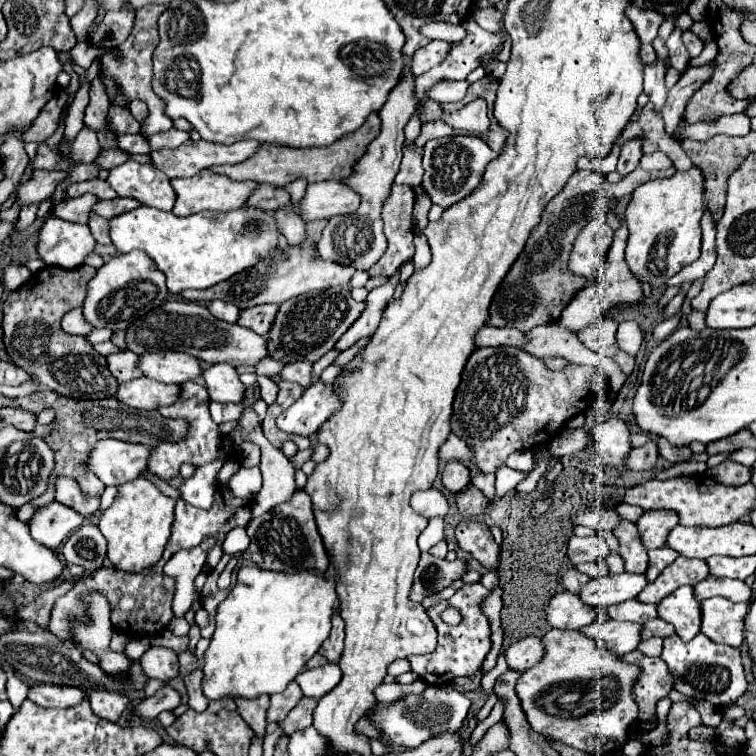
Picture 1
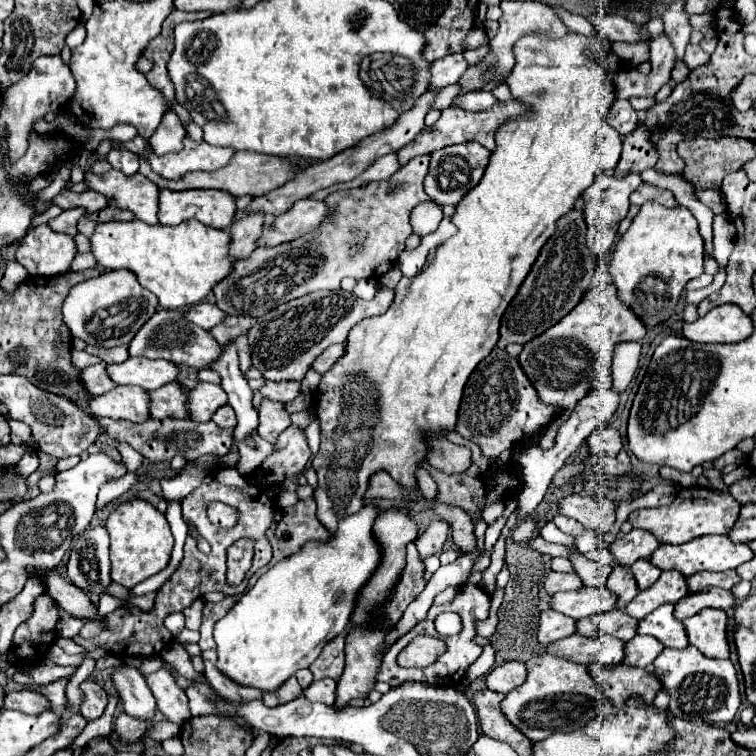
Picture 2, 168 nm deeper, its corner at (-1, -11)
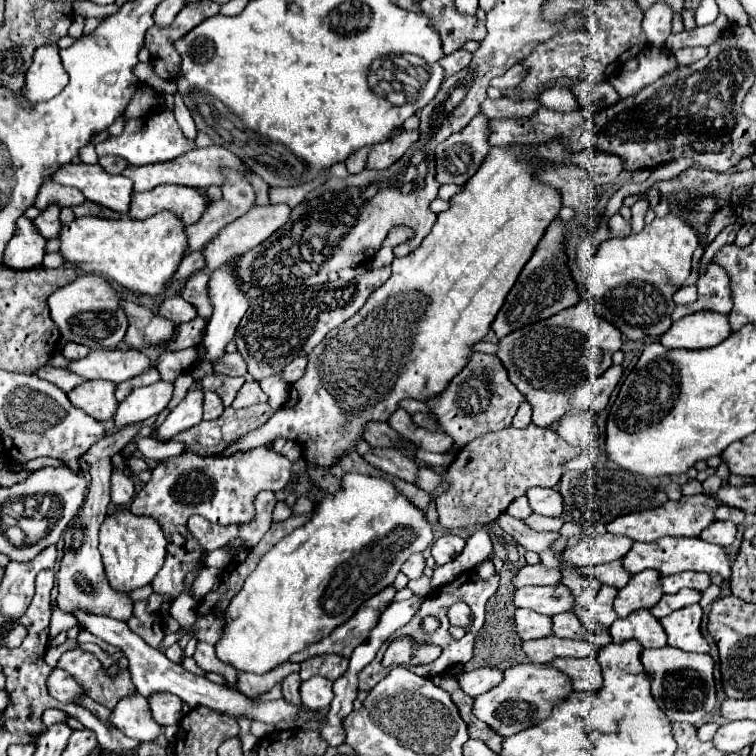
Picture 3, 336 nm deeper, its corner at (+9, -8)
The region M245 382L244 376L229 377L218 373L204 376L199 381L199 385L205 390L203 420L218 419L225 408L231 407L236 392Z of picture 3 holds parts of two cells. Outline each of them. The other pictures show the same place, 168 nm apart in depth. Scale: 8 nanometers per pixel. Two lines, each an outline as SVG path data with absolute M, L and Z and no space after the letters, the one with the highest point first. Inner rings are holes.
M210 374L210 376L204 376L199 385L203 390L214 391L220 400L224 408L231 407L236 392L239 391L242 385L246 382L244 376L229 377L225 374Z
M205 390L203 403L203 420L210 421L218 419L224 411L222 400L214 391Z

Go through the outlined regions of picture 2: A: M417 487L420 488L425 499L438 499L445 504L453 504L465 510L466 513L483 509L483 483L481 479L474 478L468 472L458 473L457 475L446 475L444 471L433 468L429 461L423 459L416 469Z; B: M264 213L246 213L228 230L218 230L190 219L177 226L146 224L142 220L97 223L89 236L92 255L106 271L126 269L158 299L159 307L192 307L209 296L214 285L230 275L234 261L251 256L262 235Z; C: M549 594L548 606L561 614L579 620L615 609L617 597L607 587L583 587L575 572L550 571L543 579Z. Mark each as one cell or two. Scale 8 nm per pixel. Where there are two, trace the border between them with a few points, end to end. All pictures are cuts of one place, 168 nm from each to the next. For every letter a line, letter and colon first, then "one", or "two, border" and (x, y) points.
A: two, border (419, 467), (423, 467), (434, 480), (437, 487), (435, 497)
B: two, border (228, 230), (230, 234), (228, 255), (233, 261)
C: two, border (582, 587), (574, 590), (556, 591), (550, 596)

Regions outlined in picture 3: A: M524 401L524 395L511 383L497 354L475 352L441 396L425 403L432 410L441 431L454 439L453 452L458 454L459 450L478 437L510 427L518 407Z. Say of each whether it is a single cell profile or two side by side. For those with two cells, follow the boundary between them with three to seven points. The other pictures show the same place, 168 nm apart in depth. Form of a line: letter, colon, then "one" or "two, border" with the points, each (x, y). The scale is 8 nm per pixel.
A: one

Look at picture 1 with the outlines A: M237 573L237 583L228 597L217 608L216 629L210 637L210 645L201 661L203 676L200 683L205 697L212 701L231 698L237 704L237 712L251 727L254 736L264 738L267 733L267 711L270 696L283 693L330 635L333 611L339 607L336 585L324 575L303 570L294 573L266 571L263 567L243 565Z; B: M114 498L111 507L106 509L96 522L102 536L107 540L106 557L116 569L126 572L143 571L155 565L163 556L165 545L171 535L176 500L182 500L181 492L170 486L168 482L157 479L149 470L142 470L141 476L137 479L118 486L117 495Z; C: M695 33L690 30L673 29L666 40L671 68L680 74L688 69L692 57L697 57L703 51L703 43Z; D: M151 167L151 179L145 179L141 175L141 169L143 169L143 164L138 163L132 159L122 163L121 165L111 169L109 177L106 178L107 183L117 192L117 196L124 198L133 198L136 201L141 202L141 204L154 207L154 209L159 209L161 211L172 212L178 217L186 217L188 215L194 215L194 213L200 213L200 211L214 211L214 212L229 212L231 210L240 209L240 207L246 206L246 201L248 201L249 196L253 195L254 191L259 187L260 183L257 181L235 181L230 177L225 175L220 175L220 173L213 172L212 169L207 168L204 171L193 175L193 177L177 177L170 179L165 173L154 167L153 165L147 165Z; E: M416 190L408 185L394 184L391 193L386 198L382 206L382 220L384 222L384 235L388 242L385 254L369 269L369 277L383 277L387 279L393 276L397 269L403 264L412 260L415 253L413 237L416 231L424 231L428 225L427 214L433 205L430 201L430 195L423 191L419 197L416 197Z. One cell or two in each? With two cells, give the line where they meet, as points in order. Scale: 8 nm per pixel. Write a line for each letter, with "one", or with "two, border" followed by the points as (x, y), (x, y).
A: two, border (269, 696), (262, 694), (253, 699), (241, 697), (233, 699)
B: two, border (141, 476), (145, 476), (165, 494), (176, 499)
C: two, border (683, 31), (680, 39), (691, 57)
D: two, border (170, 179), (172, 189), (176, 195), (172, 211)
E: two, border (416, 197), (411, 213), (413, 227), (416, 230)

